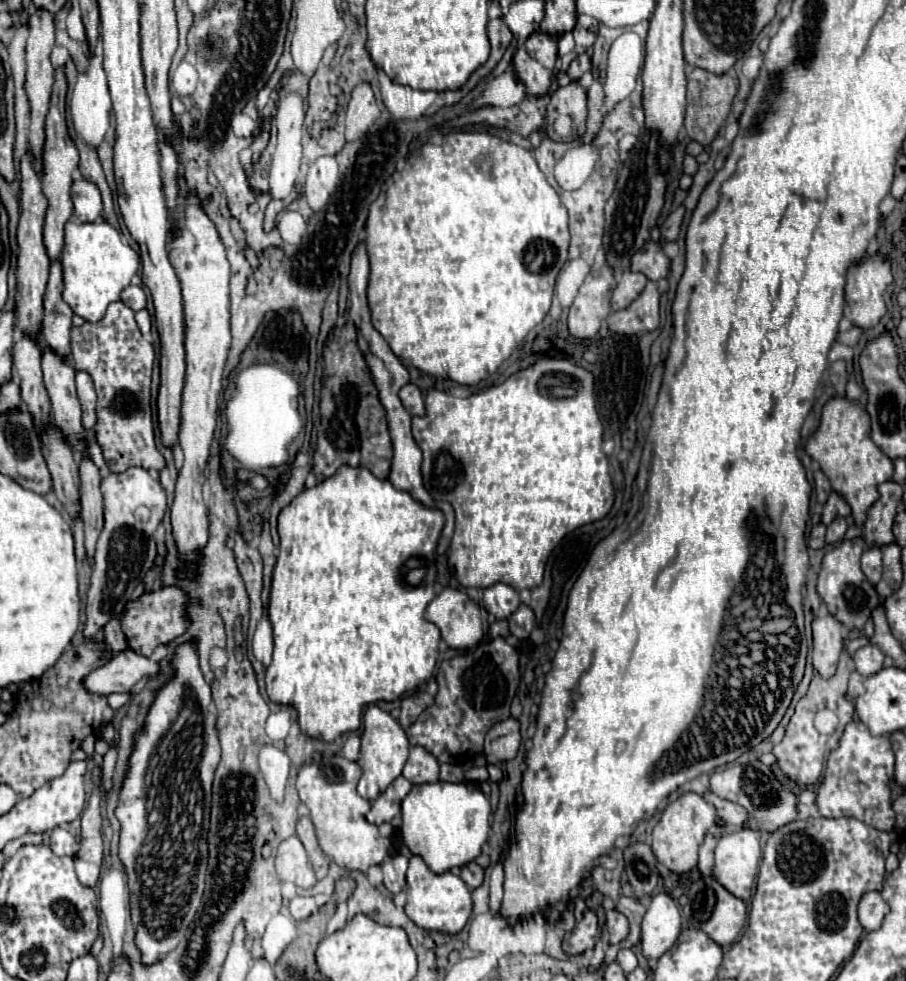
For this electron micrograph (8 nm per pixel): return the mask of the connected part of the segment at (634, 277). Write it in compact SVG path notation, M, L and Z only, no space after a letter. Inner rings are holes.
M626 271L622 275L622 279L620 279L620 283L614 289L614 295L612 295L612 311L626 309L644 291L646 283L648 283L648 277L646 275Z

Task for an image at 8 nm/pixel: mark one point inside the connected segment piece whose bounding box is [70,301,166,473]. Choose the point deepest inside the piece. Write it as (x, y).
(113, 352)

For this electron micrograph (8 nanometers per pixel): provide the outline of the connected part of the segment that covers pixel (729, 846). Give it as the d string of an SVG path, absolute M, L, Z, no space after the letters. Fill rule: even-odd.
M750 829L726 833L720 837L714 853L714 879L734 897L748 901L752 897L762 857L758 833Z

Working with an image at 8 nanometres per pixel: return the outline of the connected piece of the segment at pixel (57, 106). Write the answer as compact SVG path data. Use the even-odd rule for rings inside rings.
M58 69L56 83L52 87L50 111L46 117L46 147L44 147L44 175L42 175L42 191L48 199L48 209L44 219L44 247L46 247L46 255L50 257L50 263L58 261L64 249L64 223L72 217L72 201L70 201L72 171L78 167L78 149L72 143L66 127L64 99L66 99L66 77L64 77L64 69Z

